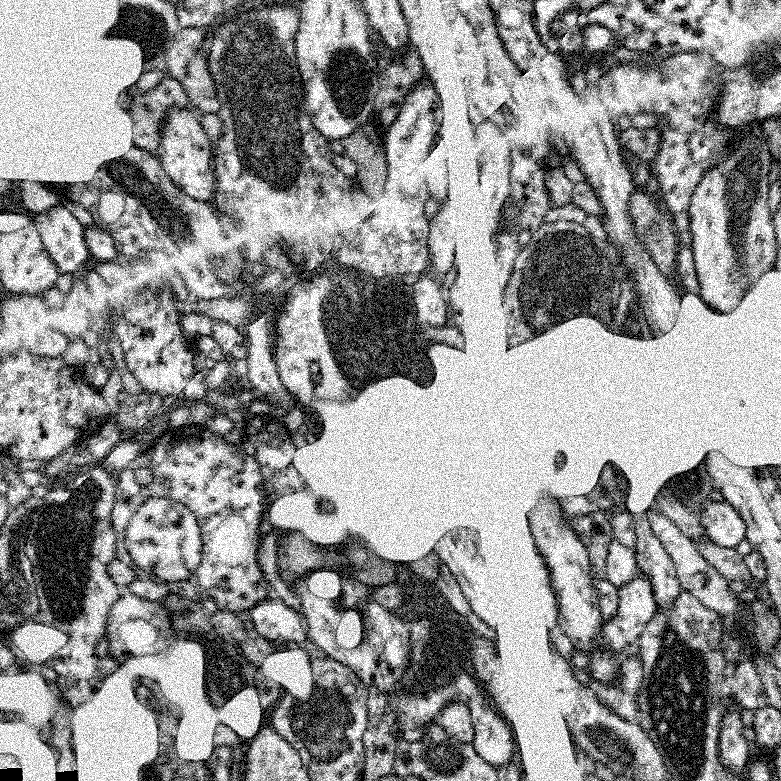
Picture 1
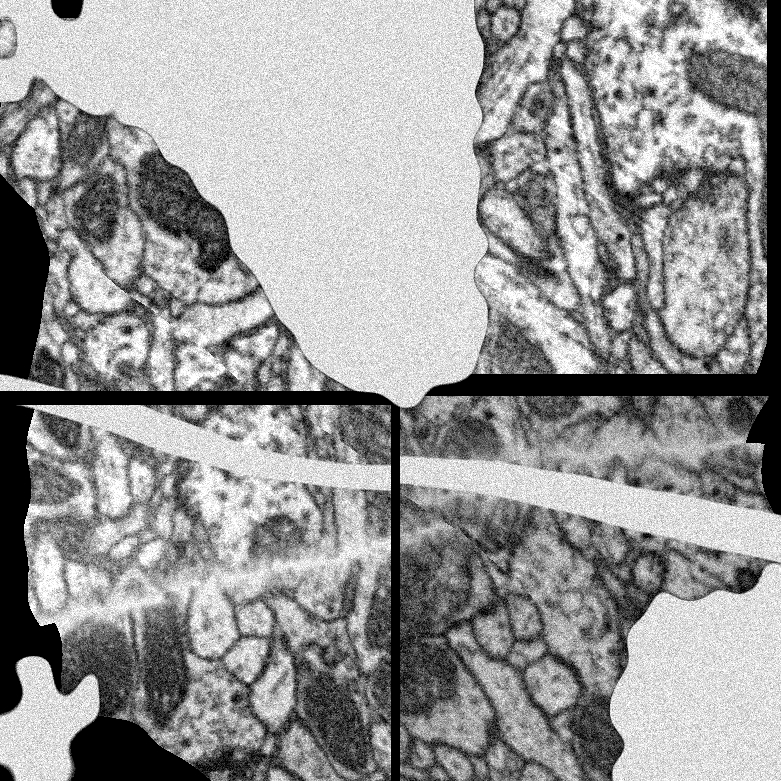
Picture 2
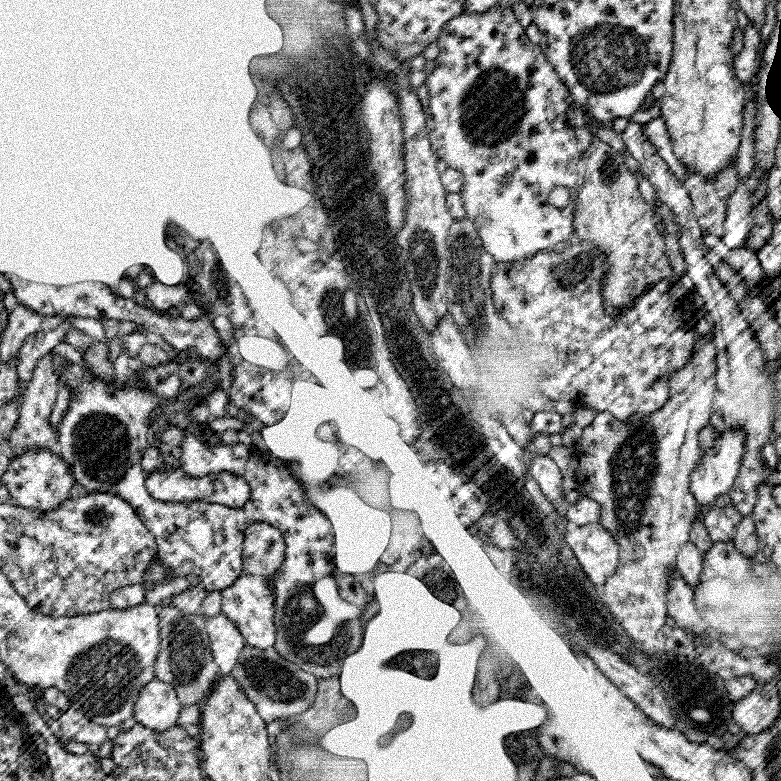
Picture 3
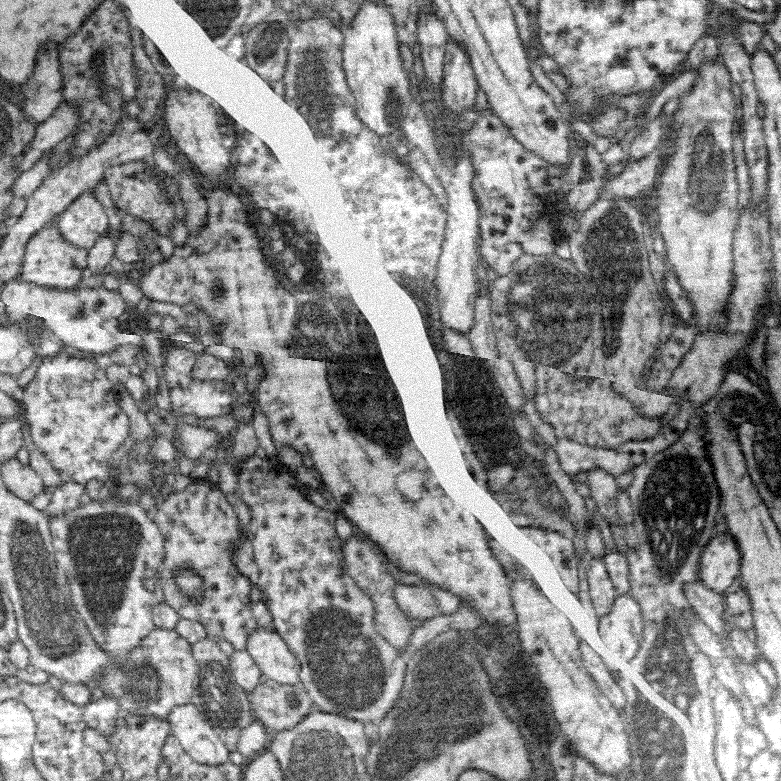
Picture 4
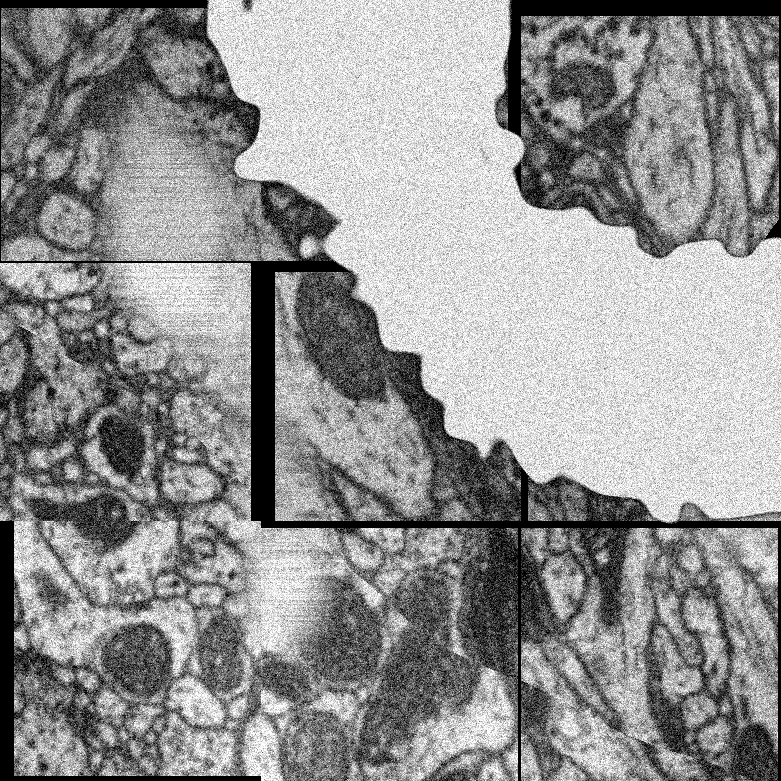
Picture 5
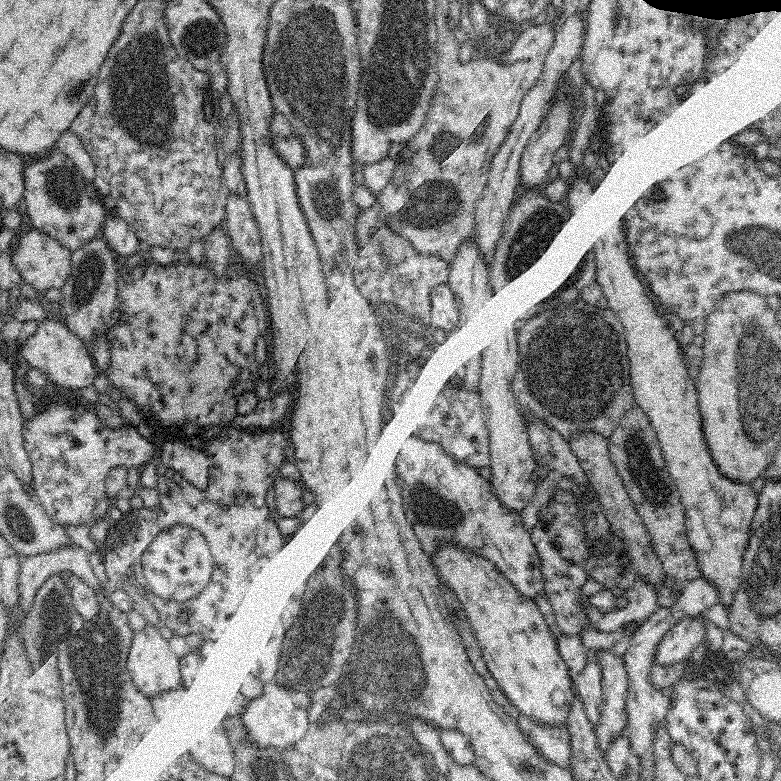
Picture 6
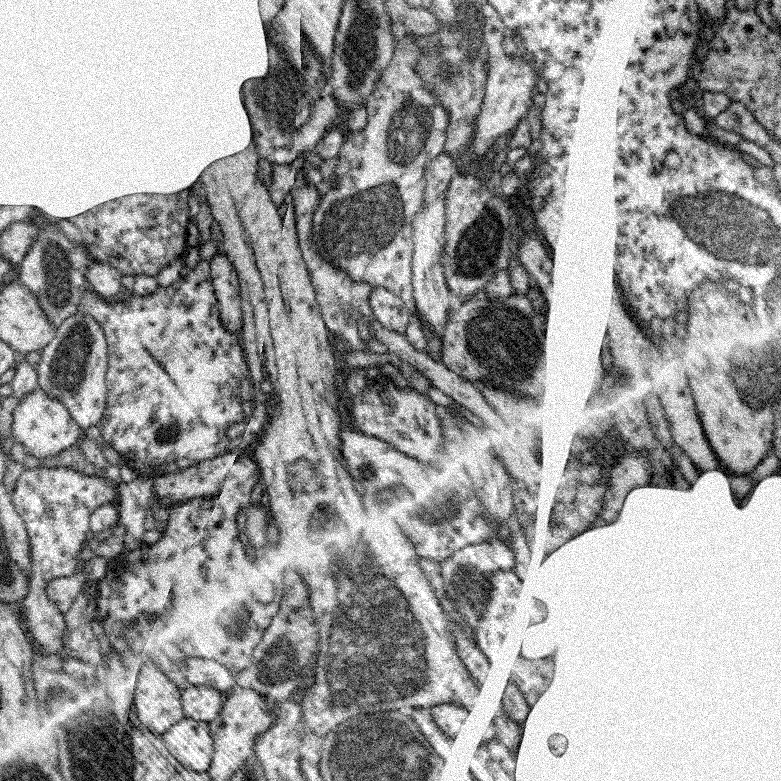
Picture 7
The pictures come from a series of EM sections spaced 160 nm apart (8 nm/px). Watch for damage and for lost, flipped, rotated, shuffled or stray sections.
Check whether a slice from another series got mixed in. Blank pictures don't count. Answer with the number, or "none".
none

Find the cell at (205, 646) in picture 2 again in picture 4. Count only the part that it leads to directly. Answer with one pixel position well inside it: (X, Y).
(163, 671)

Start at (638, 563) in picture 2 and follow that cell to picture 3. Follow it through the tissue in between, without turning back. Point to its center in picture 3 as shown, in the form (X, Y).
(715, 475)

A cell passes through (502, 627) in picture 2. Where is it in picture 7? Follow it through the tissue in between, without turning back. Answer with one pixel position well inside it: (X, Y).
(454, 722)

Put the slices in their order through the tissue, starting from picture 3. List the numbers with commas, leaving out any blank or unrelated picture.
3, 5, 4, 1, 6, 7, 2

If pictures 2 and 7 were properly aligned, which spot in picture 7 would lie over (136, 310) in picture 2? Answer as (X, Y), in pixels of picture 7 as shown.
(77, 467)

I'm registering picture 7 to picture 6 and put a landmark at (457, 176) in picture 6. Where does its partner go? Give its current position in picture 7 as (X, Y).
(396, 182)

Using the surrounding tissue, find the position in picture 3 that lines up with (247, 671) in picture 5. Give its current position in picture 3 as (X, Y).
(214, 683)

